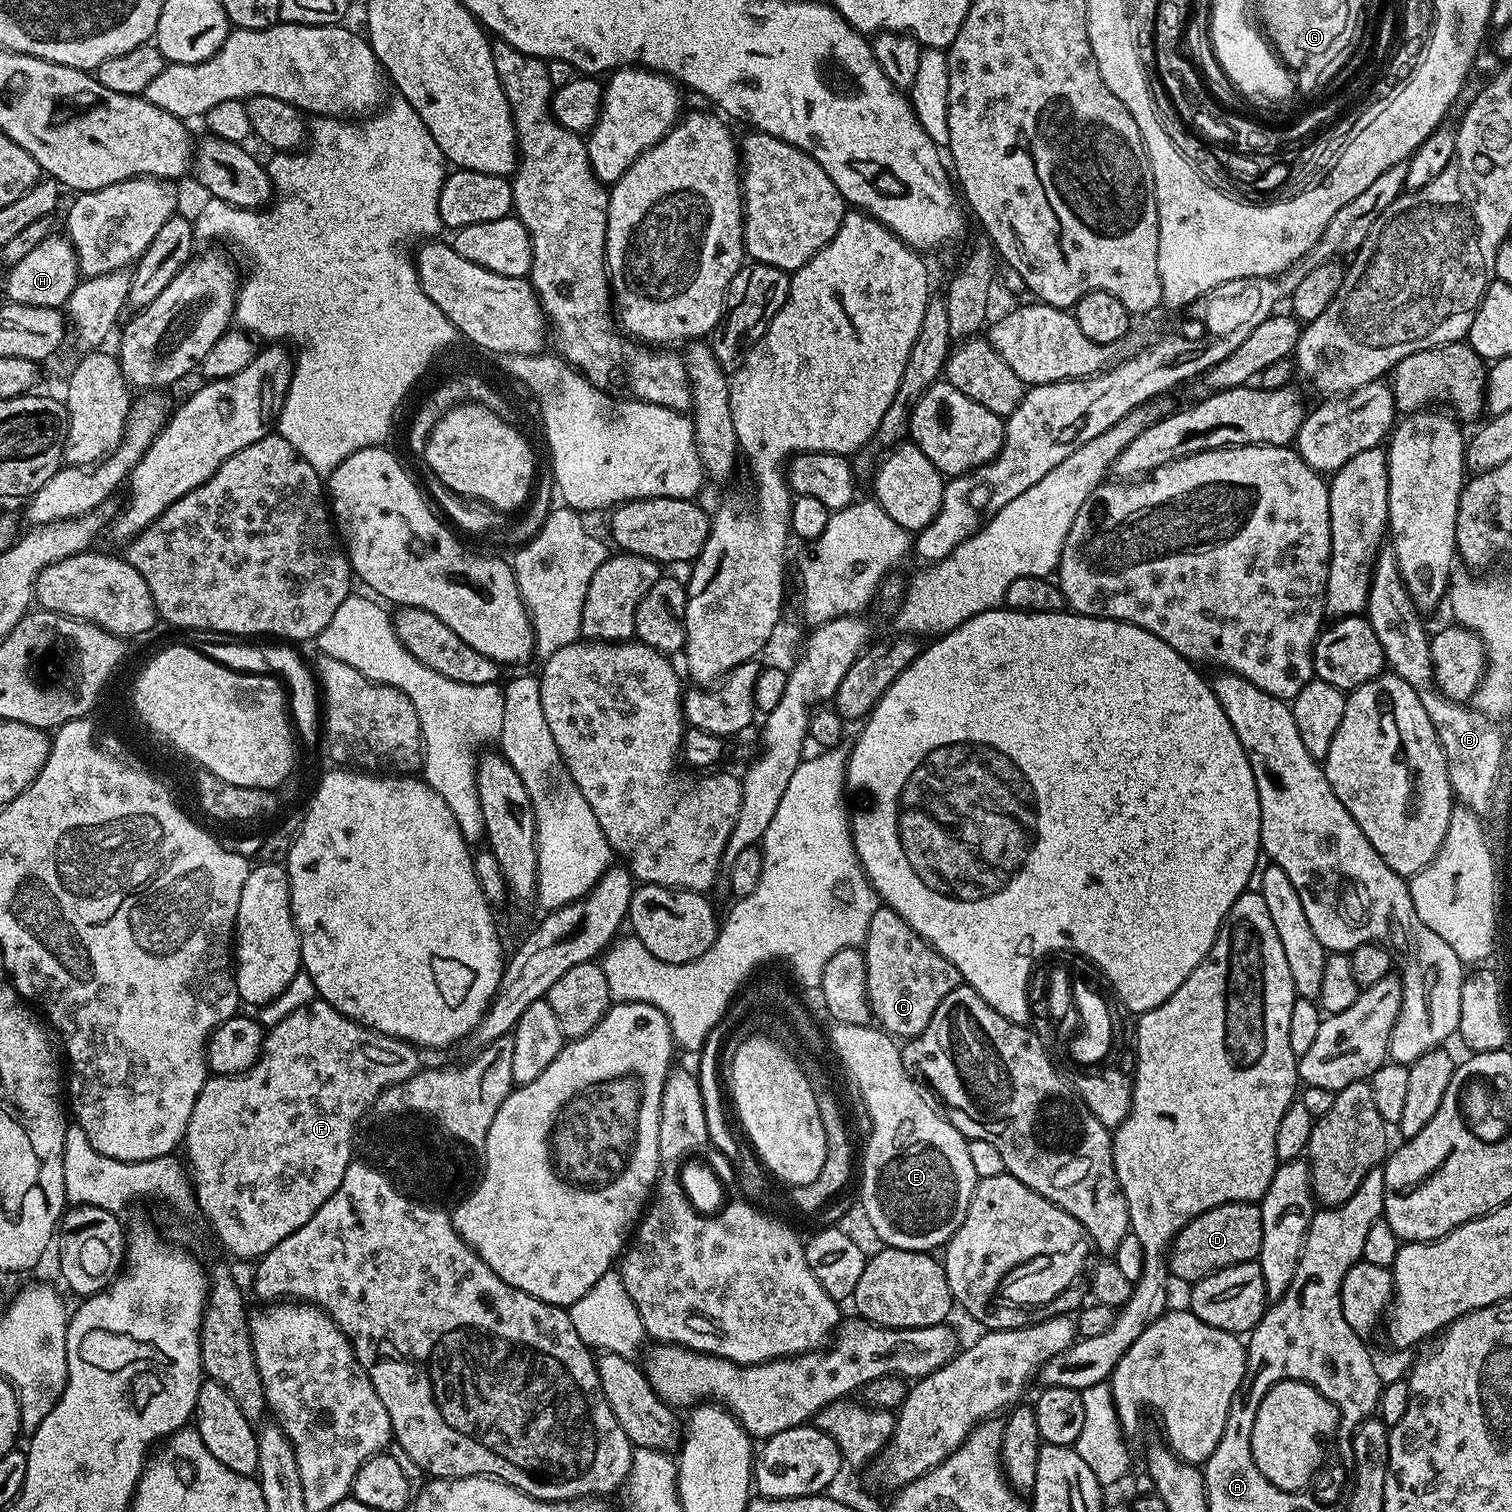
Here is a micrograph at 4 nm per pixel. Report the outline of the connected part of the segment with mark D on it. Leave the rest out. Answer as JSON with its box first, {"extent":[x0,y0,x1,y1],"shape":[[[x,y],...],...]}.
{"extent":[1168,1202,1262,1282],"shape":[[[1234,1202],[1214,1206],[1190,1221],[1175,1240],[1168,1253],[1168,1271],[1187,1282],[1206,1278],[1226,1266],[1255,1261],[1262,1250],[1262,1214],[1259,1203]]]}

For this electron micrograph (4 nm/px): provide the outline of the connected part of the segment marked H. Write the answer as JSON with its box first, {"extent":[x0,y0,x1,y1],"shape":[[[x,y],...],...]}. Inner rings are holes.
{"extent":[4,234,82,309],"shape":[[[64,234],[47,236],[38,242],[38,246],[34,246],[34,250],[30,250],[30,254],[26,254],[26,258],[22,258],[22,262],[11,265],[7,272],[8,281],[4,284],[4,292],[8,296],[5,297],[13,304],[43,308],[63,309],[71,292],[82,279],[74,246]]]}

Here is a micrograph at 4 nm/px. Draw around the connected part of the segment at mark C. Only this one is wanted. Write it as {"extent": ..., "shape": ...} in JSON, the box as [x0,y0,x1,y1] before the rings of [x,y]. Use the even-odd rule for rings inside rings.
{"extent":[862,906,956,1038],"shape":[[[877,906],[874,918],[870,918],[870,930],[862,945],[864,965],[866,966],[866,994],[868,1004],[872,1007],[875,1023],[893,1038],[911,1038],[922,1034],[938,1010],[938,1002],[950,994],[955,987],[952,984],[952,971],[956,969],[942,954],[933,950],[893,908]]]}

